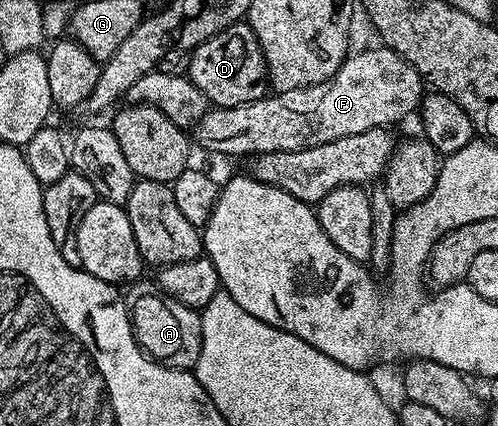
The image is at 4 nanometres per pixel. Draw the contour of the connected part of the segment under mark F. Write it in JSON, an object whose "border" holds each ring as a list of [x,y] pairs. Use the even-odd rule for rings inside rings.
{"border":[[[376,47],[354,52],[335,71],[329,81],[318,85],[303,85],[300,89],[287,89],[280,95],[266,95],[257,101],[243,103],[235,107],[210,107],[198,119],[191,130],[191,137],[209,153],[222,153],[225,157],[249,157],[275,151],[303,151],[347,135],[359,135],[363,131],[393,127],[396,121],[404,119],[408,113],[416,114],[423,96],[423,79],[393,49]]]}

